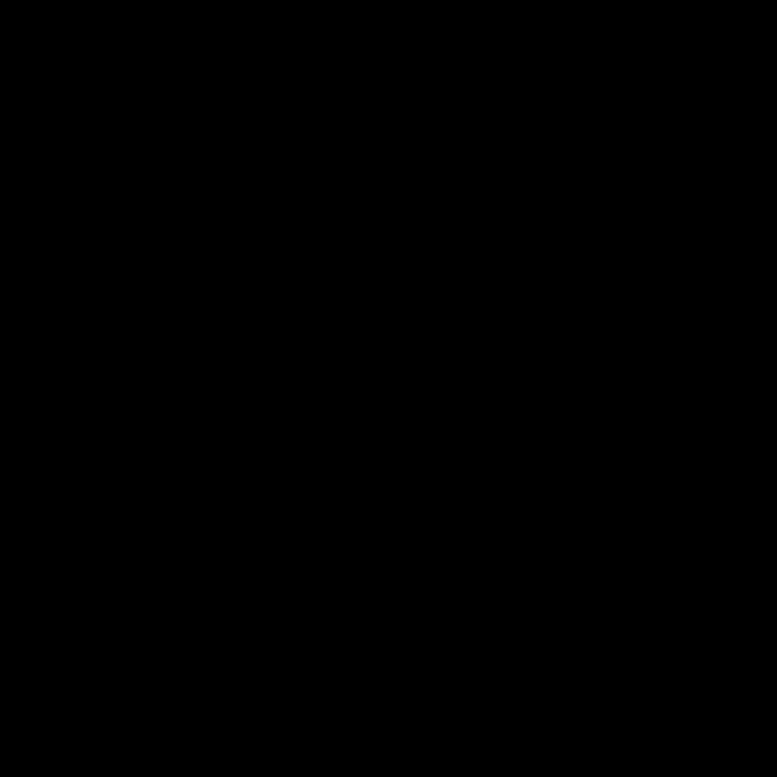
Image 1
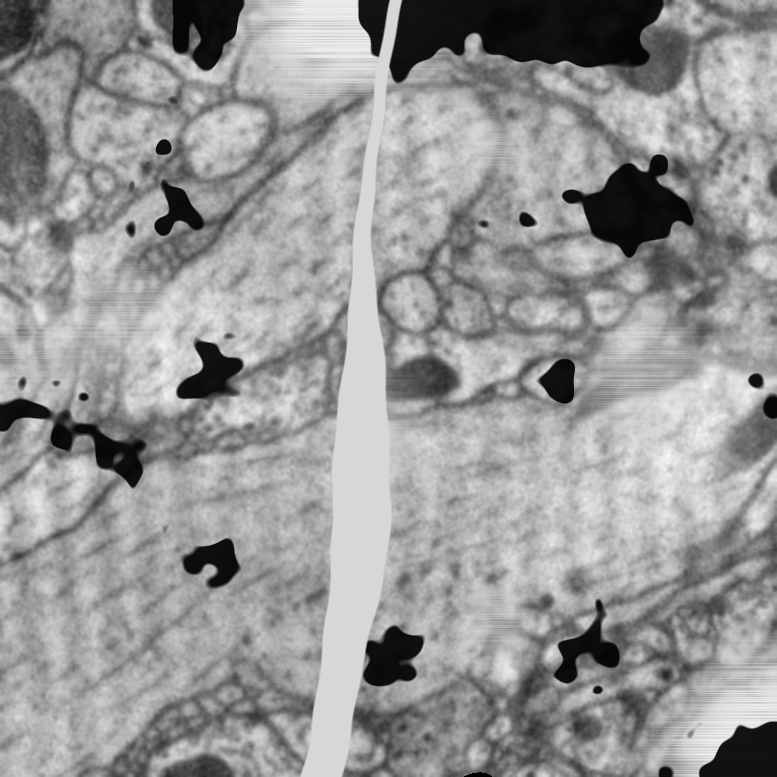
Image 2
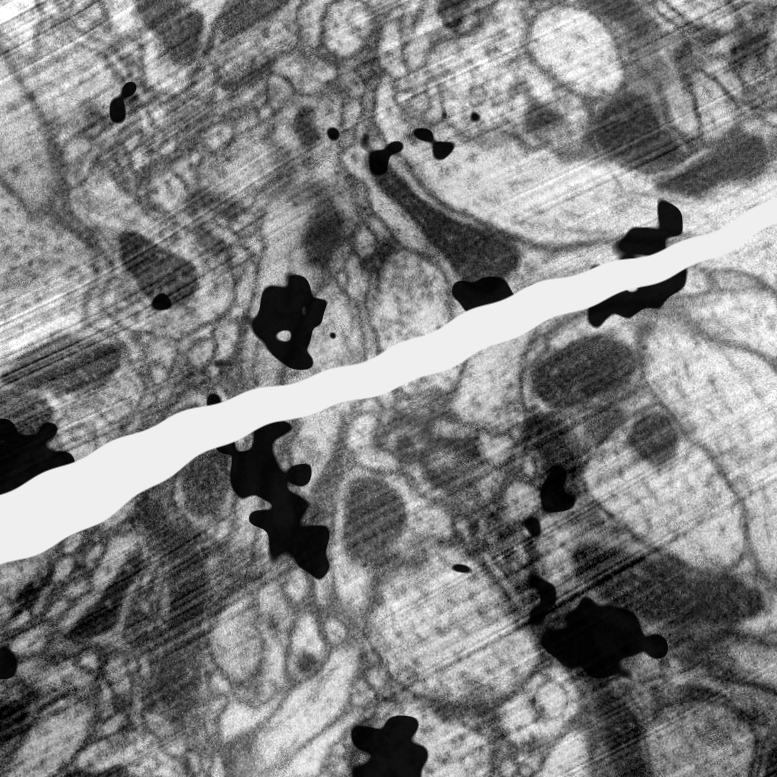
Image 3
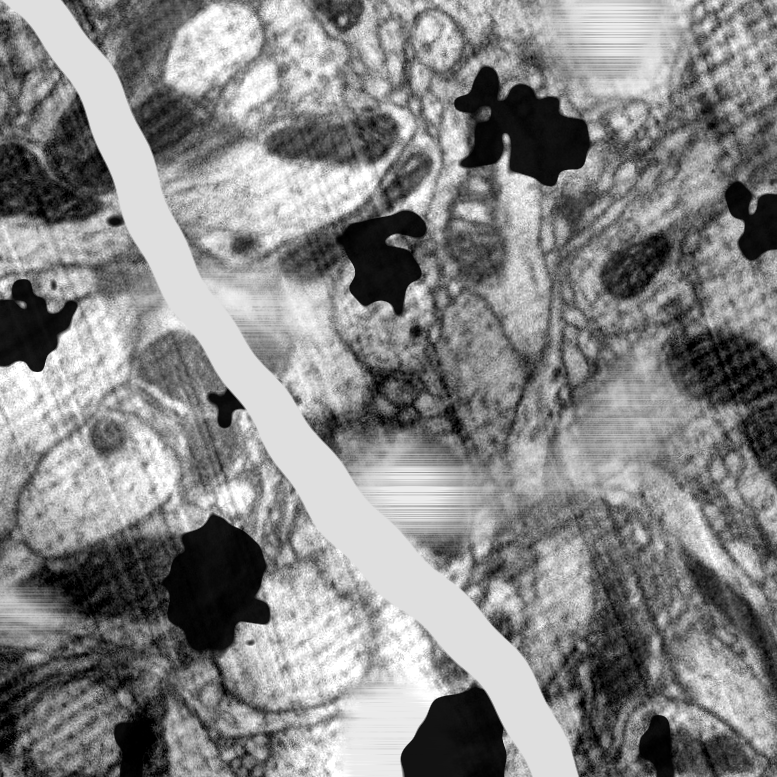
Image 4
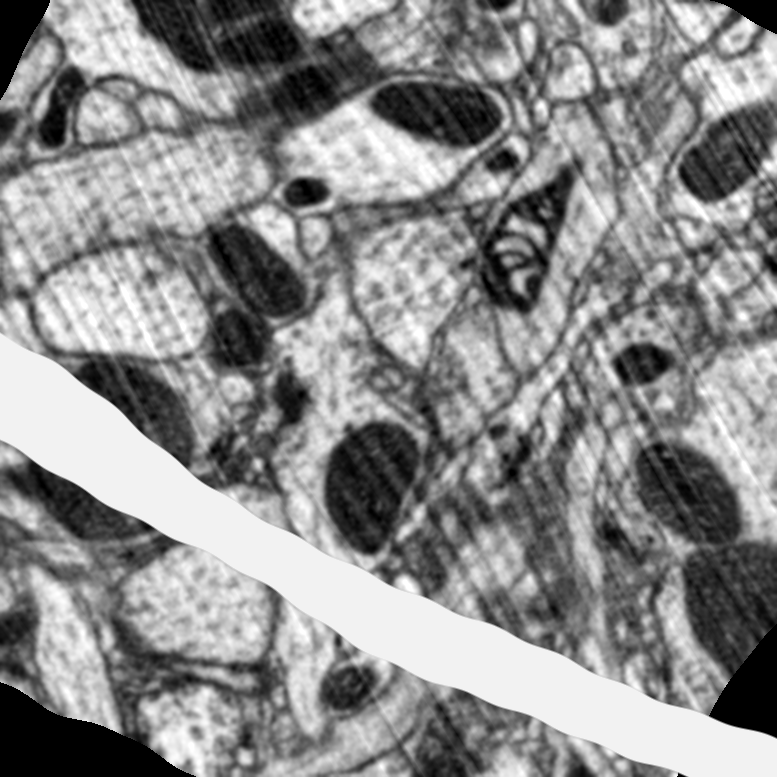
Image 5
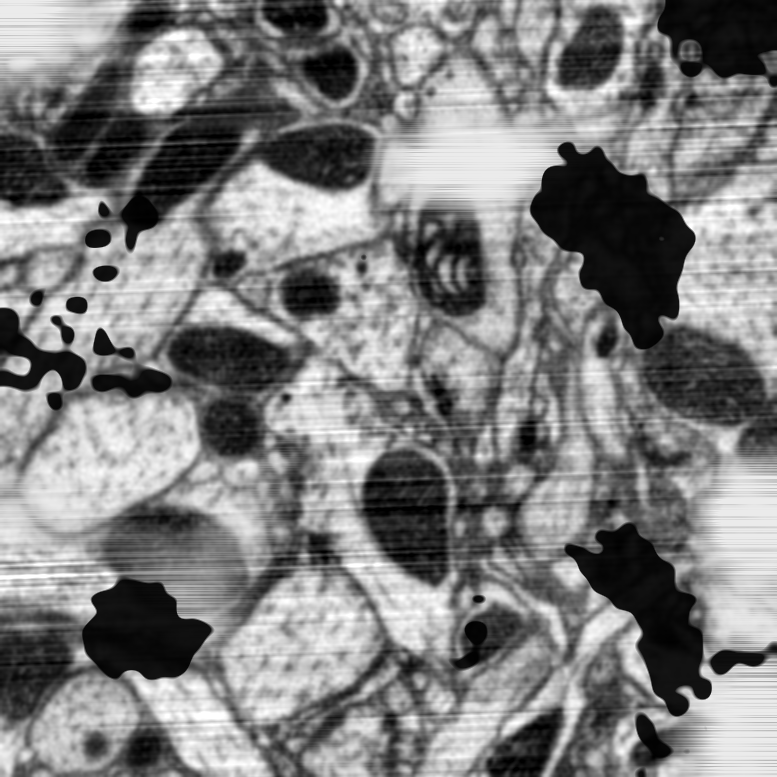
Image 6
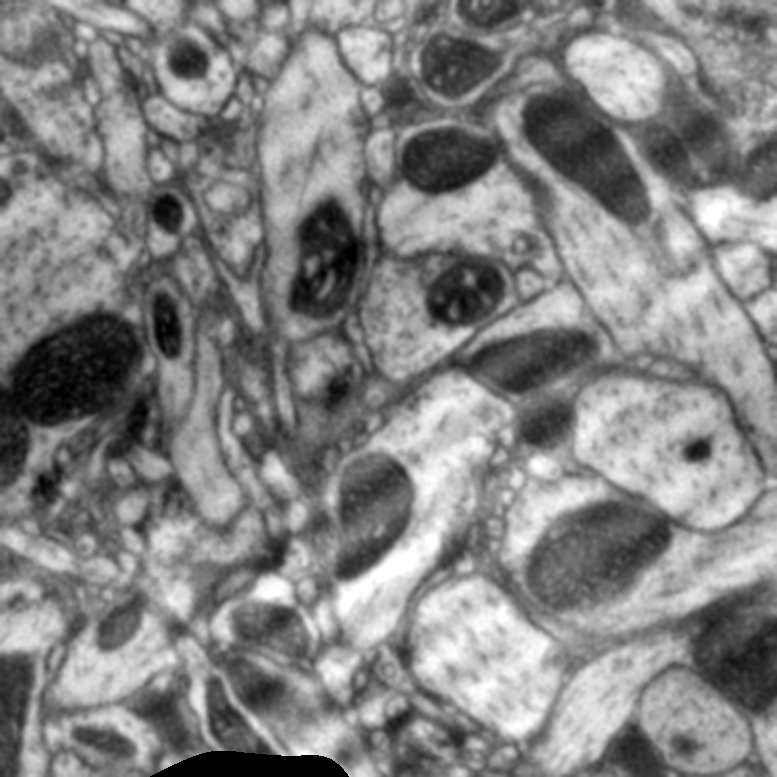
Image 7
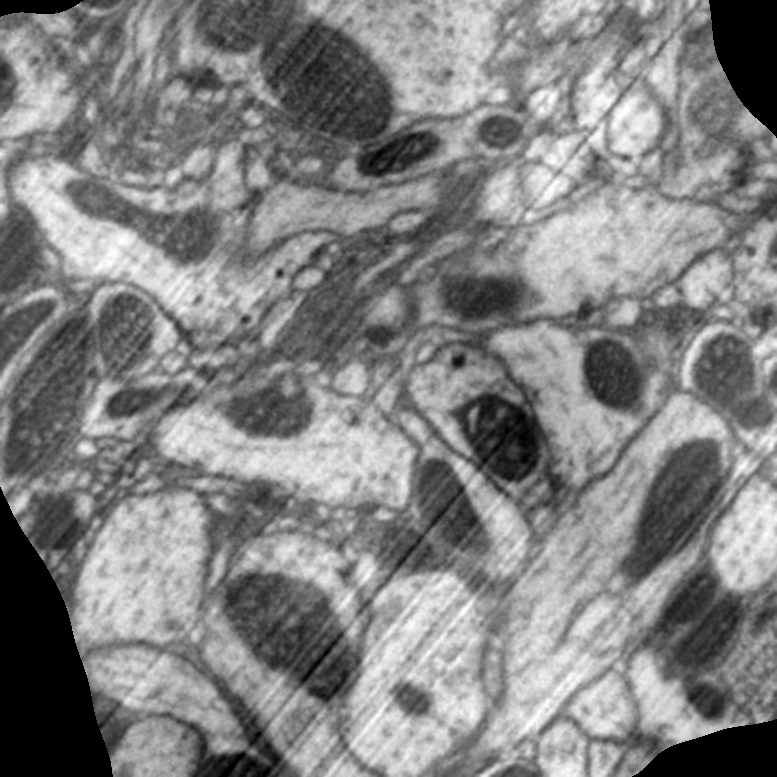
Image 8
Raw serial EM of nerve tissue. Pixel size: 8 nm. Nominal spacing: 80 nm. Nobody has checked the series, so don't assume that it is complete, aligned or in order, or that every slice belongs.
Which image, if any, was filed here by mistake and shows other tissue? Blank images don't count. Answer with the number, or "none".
2

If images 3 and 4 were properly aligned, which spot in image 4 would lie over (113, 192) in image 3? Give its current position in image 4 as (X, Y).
(685, 183)

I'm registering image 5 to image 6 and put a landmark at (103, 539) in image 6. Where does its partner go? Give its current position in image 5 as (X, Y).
(86, 363)

